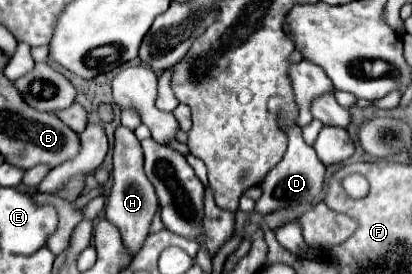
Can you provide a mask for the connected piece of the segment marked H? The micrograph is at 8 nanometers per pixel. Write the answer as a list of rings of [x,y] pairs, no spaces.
[[[118,126],[116,130],[116,142],[114,142],[114,184],[110,190],[110,196],[106,200],[106,218],[112,220],[120,228],[122,242],[128,250],[130,256],[136,256],[138,250],[142,248],[146,236],[150,234],[150,224],[152,218],[158,210],[158,198],[154,192],[152,182],[144,174],[144,156],[142,156],[142,146],[136,134],[124,126]]]

